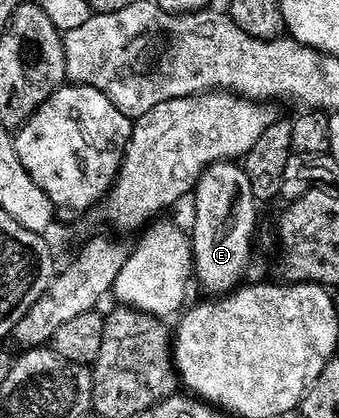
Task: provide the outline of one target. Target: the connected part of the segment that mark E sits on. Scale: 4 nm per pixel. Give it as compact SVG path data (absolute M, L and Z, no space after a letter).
M236 161L212 163L196 182L196 212L192 215L190 238L194 256L194 279L212 297L223 297L241 286L252 259L252 238L256 235L258 200L250 189L250 177Z

